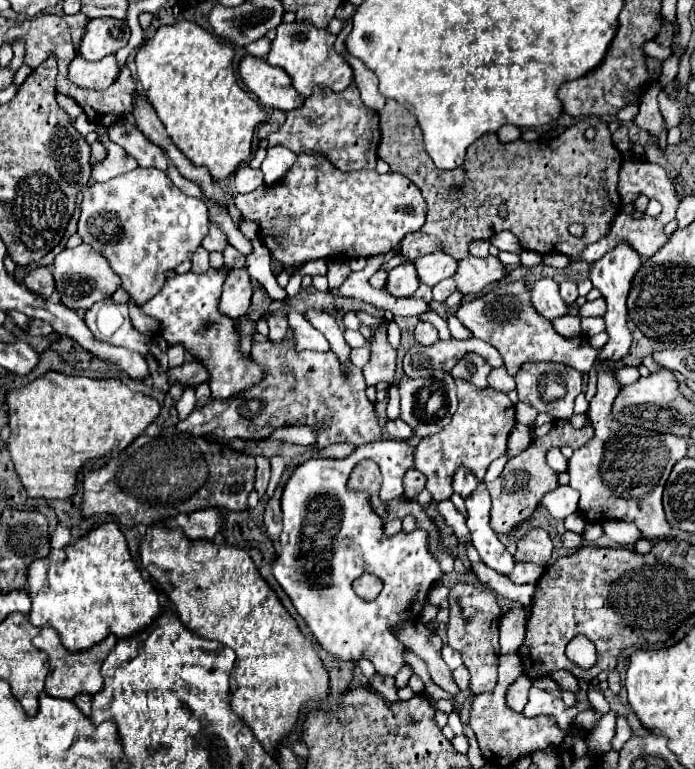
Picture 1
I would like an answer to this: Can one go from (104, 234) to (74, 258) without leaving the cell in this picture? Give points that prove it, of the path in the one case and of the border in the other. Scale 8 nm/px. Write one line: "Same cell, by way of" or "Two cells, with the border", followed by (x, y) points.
Two cells, with the border (84, 243), (87, 243), (94, 251), (98, 251), (99, 254), (104, 255), (108, 259), (114, 273), (120, 276), (121, 288)

